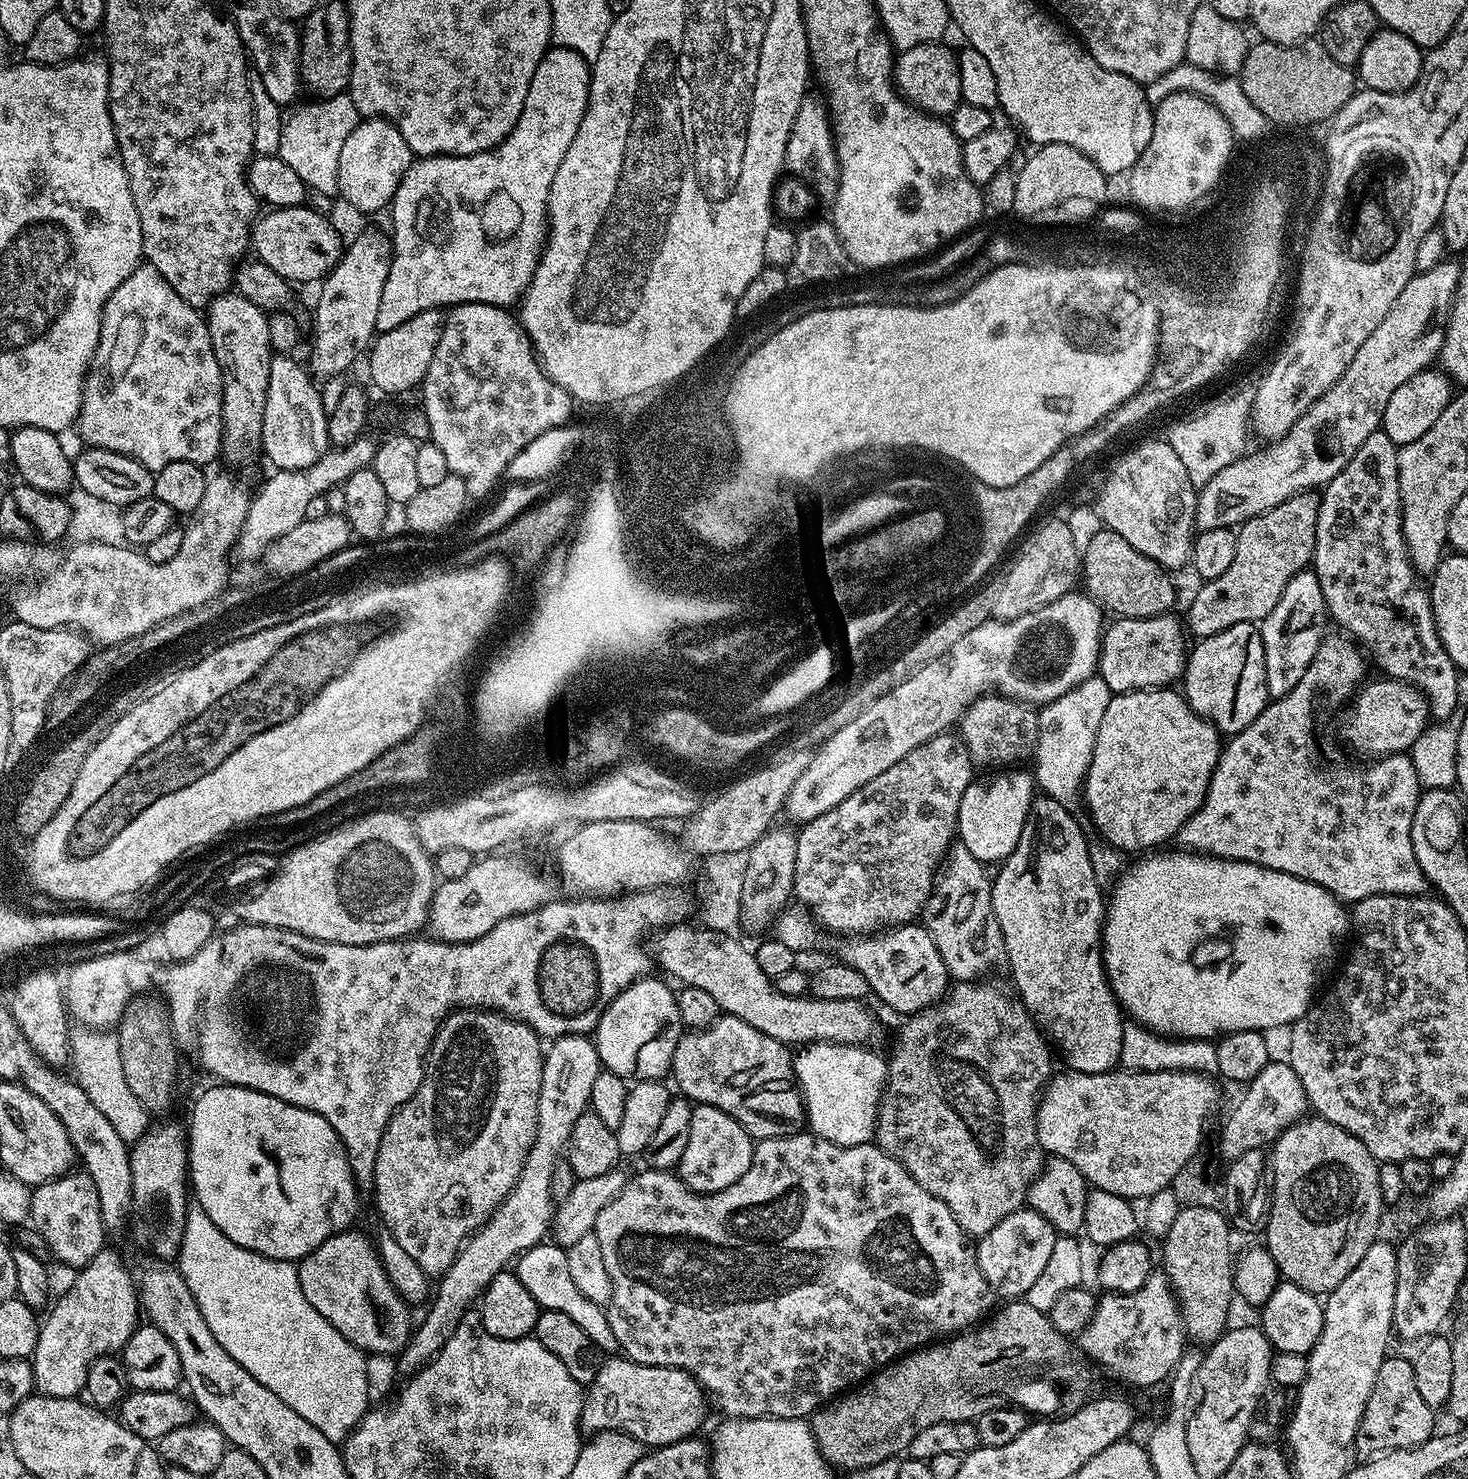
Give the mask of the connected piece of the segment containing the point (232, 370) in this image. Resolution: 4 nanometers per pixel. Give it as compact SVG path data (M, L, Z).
M232 290L215 296L206 309L210 342L214 346L224 383L224 433L220 439L220 450L222 460L236 468L248 468L262 456L266 431L266 390L270 386L270 362L274 355L270 346L268 318L269 313L264 309L254 306L254 302Z

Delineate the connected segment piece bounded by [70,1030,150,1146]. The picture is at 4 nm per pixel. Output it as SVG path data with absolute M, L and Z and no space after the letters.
M92 1030L88 1036L84 1034L84 1040L70 1040L70 1068L76 1071L76 1083L82 1086L82 1090L86 1090L90 1102L98 1106L110 1126L114 1126L118 1138L122 1138L129 1146L140 1140L150 1127L150 1113L126 1082L117 1033L112 1030Z

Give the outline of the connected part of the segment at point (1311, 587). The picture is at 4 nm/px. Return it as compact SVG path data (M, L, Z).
M1305 570L1294 574L1294 578L1286 582L1286 590L1282 590L1278 606L1274 606L1274 610L1270 610L1268 617L1259 625L1266 654L1266 686L1269 697L1279 698L1290 694L1290 690L1302 682L1302 674L1310 670L1314 654L1318 654L1318 646L1326 635L1324 627L1329 627L1329 624L1328 607L1322 598L1322 586L1318 586L1315 571Z

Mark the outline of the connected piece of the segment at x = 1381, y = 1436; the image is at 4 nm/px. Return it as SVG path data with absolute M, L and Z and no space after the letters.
M1389 1355L1382 1362L1382 1370L1378 1370L1378 1382L1374 1382L1370 1402L1366 1402L1356 1435L1356 1451L1360 1454L1383 1454L1417 1448L1432 1439L1437 1431L1436 1420L1432 1416L1435 1416L1434 1410L1426 1406L1426 1401L1418 1394L1411 1359Z

